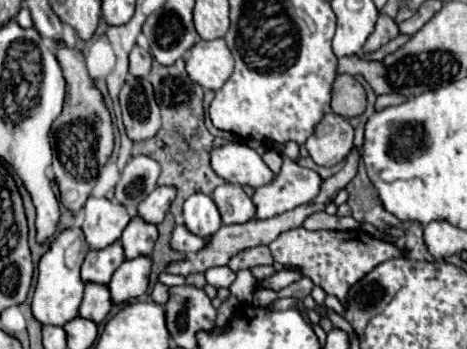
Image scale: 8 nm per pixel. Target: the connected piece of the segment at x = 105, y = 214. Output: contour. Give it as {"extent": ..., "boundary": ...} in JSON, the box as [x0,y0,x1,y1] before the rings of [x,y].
{"extent":[82,197,130,249],"boundary":[[[90,197],[86,201],[86,219],[82,223],[82,231],[86,243],[92,249],[104,249],[110,243],[118,241],[124,227],[130,221],[130,215],[124,205],[114,203],[104,197]]]}

